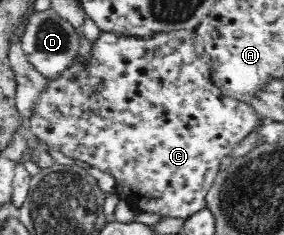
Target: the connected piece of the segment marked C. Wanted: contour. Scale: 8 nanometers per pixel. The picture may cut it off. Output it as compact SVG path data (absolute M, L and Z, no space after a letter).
M178 30L176 32L154 34L150 40L143 38L127 38L121 34L113 32L101 32L100 38L91 45L90 58L86 61L80 60L72 68L64 70L60 78L48 80L46 90L38 102L38 112L29 119L28 132L30 137L35 137L43 144L46 144L50 150L62 152L64 155L88 162L92 167L96 167L105 174L115 178L116 193L121 200L129 202L135 212L147 212L150 214L159 214L164 218L184 219L192 216L200 210L206 209L206 196L213 186L214 180L219 171L219 164L230 156L234 148L250 136L258 127L260 119L258 113L251 103L240 102L229 98L218 90L210 82L211 60L203 52L203 44L194 30Z

